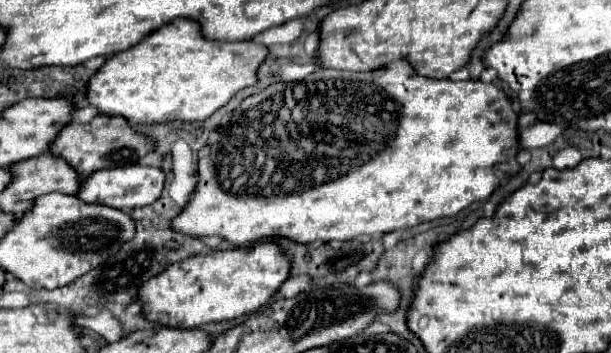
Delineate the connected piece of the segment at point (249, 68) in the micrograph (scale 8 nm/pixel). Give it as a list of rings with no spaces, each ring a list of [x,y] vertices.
[[[191,20],[169,22],[155,32],[147,34],[139,44],[123,50],[105,60],[105,64],[89,78],[87,82],[87,100],[99,112],[107,116],[121,116],[129,126],[145,126],[159,122],[203,122],[215,110],[225,106],[241,88],[257,82],[257,66],[265,60],[267,48],[253,42],[221,42],[221,40],[203,40],[199,36],[199,24]]]

